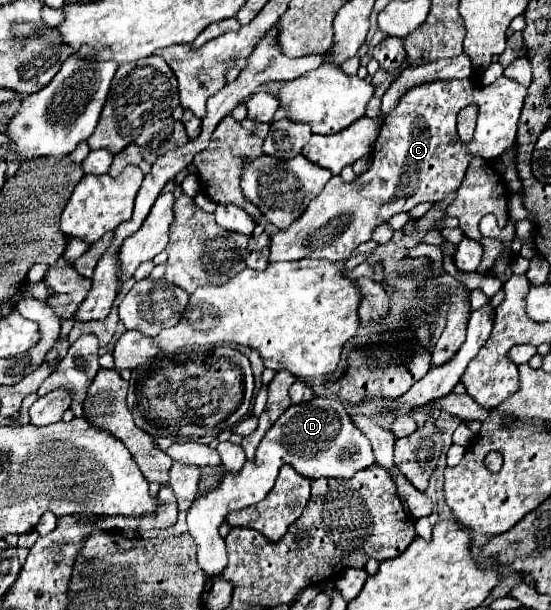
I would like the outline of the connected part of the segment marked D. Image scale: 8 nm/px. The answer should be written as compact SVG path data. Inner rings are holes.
M313 397L311 401L291 405L261 439L255 461L245 461L239 473L225 473L217 487L195 499L187 511L189 533L199 547L197 561L207 575L221 575L227 565L225 541L219 537L219 525L225 521L225 515L233 509L245 509L263 501L273 489L273 481L285 463L293 465L297 473L309 479L353 477L359 469L373 465L375 457L369 439L353 425L339 399Z

